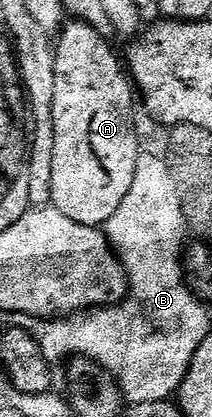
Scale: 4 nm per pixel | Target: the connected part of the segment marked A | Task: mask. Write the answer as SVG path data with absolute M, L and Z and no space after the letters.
M74 19L62 27L58 36L60 39L58 41L57 38L54 57L56 88L53 91L51 206L73 222L99 228L116 213L116 208L128 195L138 160L142 156L134 125L136 95L123 64L121 67L109 45L111 42L92 26Z

